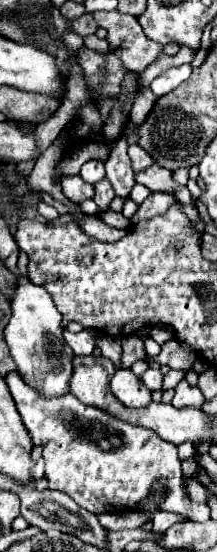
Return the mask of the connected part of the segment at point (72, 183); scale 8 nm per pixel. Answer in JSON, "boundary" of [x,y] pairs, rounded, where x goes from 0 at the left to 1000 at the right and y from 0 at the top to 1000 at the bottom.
{"boundary":[[[295,319],[286,322],[286,348],[332,366],[378,366],[433,359],[433,337],[387,330],[369,319]]]}

